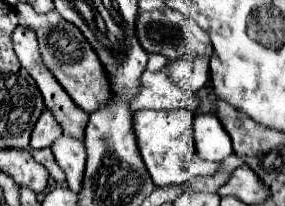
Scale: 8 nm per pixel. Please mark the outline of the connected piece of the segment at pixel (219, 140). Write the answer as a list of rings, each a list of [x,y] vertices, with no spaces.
[[[200,114],[194,120],[194,142],[196,152],[202,160],[222,162],[234,154],[230,136],[222,128],[220,120],[214,114]]]

